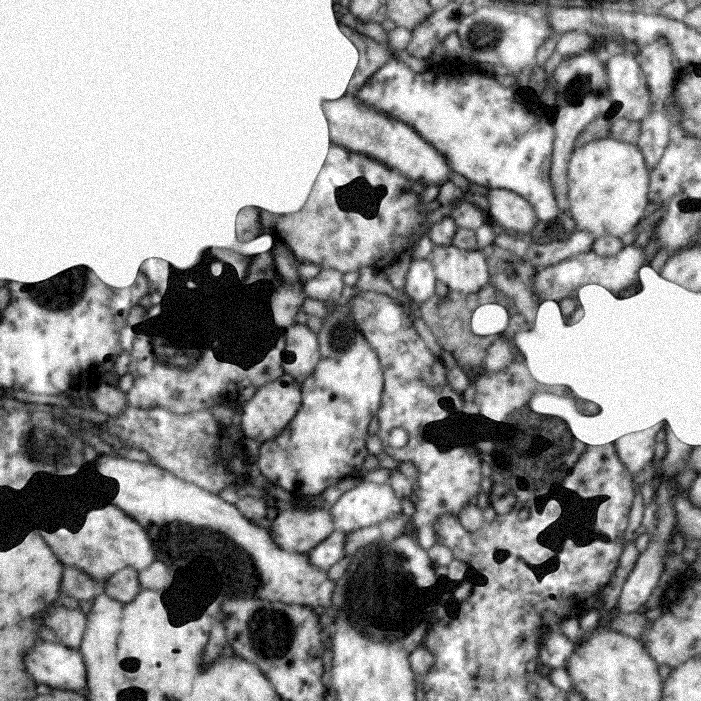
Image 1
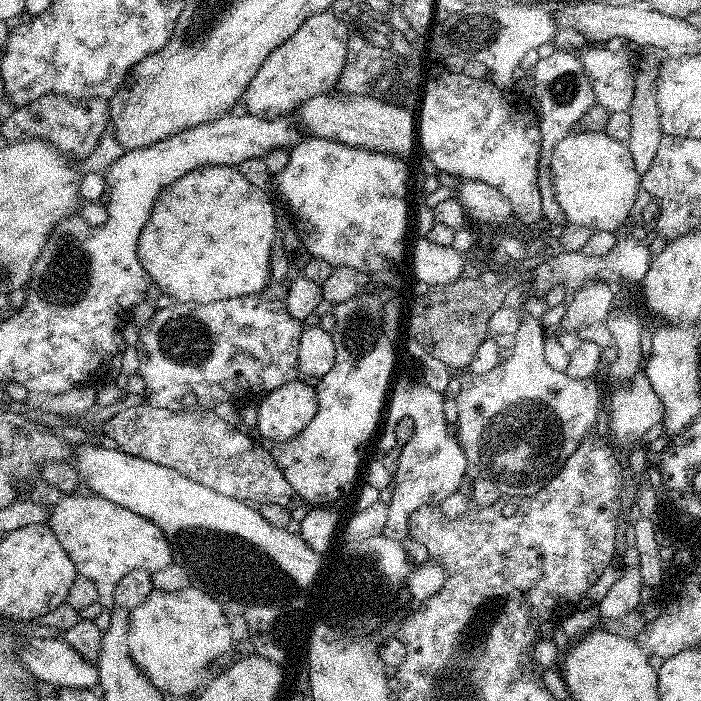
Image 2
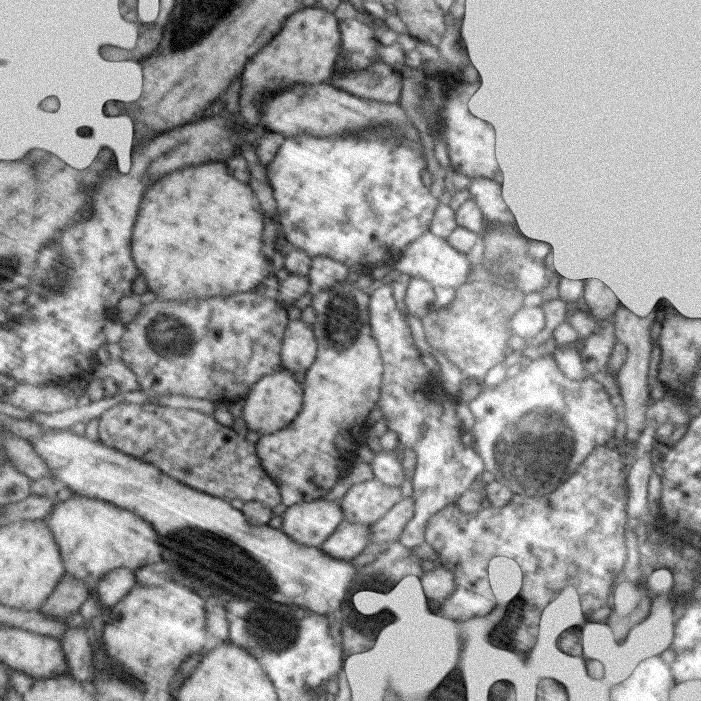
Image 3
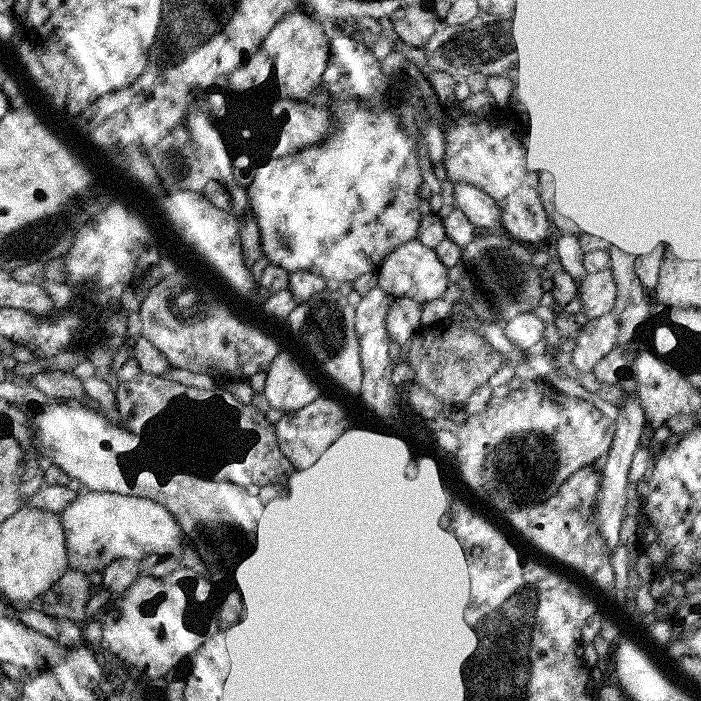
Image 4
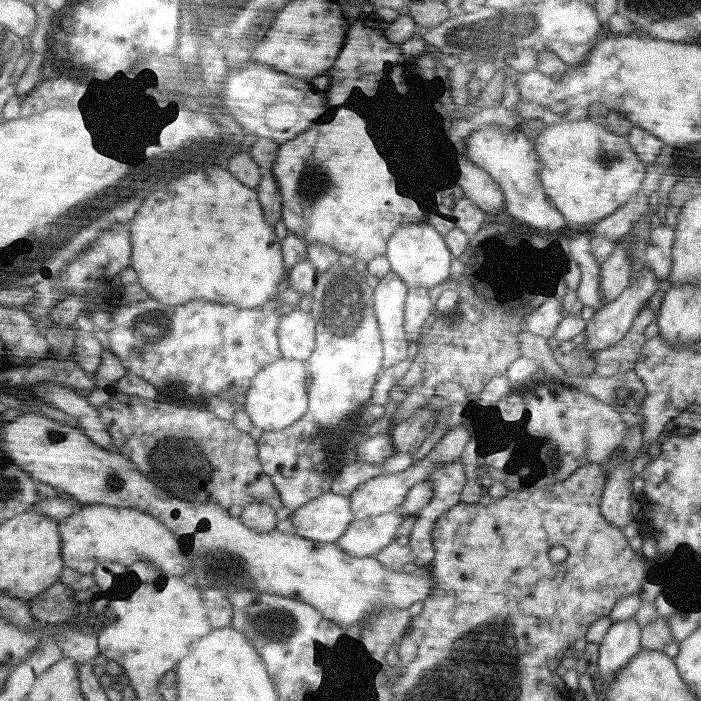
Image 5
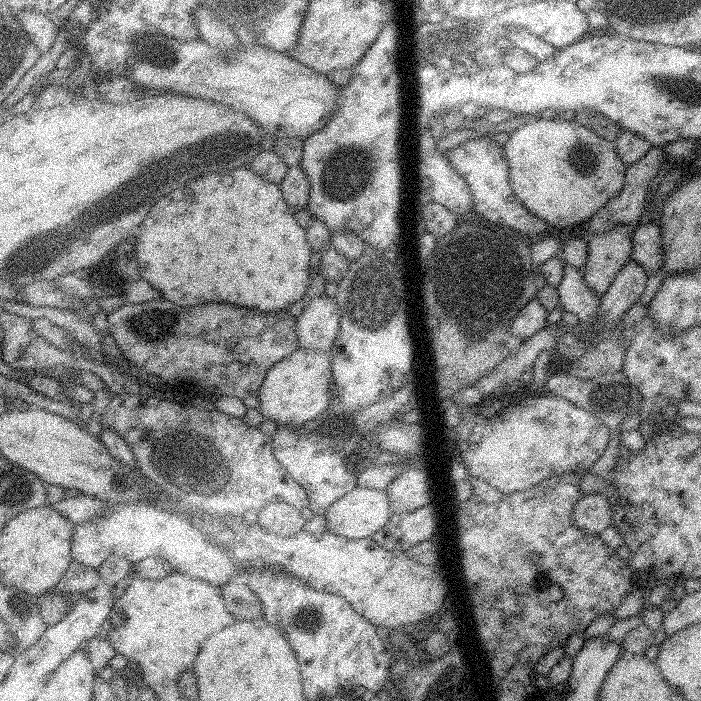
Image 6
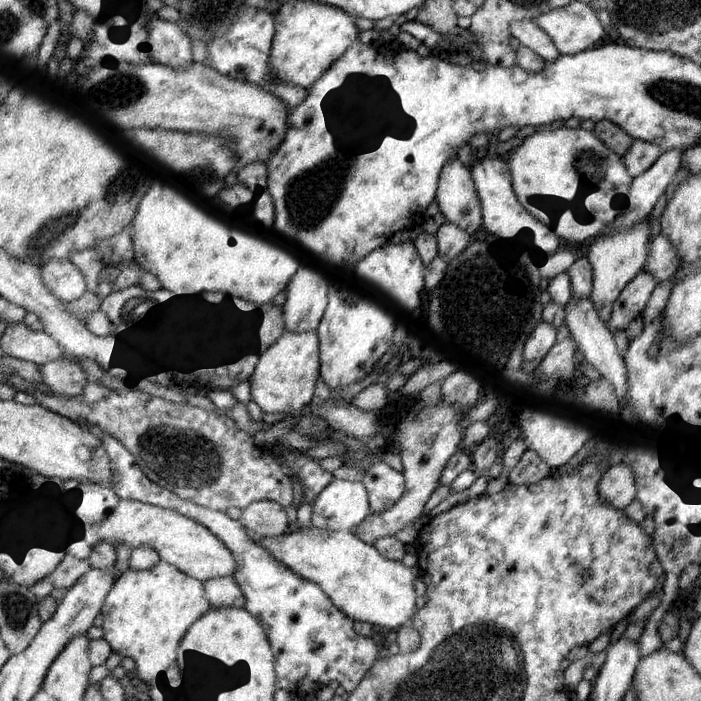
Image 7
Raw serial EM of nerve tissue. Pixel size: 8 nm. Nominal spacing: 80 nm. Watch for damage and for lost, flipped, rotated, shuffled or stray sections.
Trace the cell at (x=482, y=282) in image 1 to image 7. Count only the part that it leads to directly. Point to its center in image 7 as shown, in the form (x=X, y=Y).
(x=393, y=278)

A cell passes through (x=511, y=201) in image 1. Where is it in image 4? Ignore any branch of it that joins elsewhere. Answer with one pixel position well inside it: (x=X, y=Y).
(x=482, y=211)

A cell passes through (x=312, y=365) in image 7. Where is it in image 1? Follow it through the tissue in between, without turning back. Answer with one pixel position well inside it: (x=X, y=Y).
(x=276, y=406)

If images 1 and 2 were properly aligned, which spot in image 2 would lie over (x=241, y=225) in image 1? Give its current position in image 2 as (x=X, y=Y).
(x=253, y=228)

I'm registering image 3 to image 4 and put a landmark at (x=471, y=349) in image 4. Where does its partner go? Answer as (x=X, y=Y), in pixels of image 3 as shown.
(x=484, y=335)

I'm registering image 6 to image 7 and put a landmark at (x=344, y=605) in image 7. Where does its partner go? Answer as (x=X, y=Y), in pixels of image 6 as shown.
(x=370, y=613)

